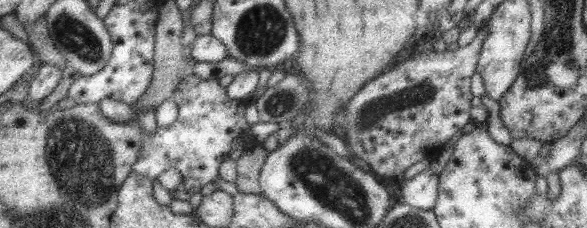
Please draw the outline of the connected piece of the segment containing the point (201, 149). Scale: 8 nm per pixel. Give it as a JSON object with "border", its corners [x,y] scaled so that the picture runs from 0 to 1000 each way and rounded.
{"border":[[[325,320],[315,333],[295,395],[295,421],[302,465],[302,513],[283,557],[267,557],[264,583],[250,596],[240,566],[240,654],[232,711],[223,728],[225,763],[235,763],[242,781],[256,781],[266,798],[266,781],[288,737],[303,750],[310,798],[296,825],[293,864],[308,882],[339,842],[351,807],[365,798],[373,776],[373,728],[388,693],[388,667],[402,649],[431,640],[428,548],[416,518],[419,447],[388,430],[385,382],[375,377],[370,346],[342,346]]]}

